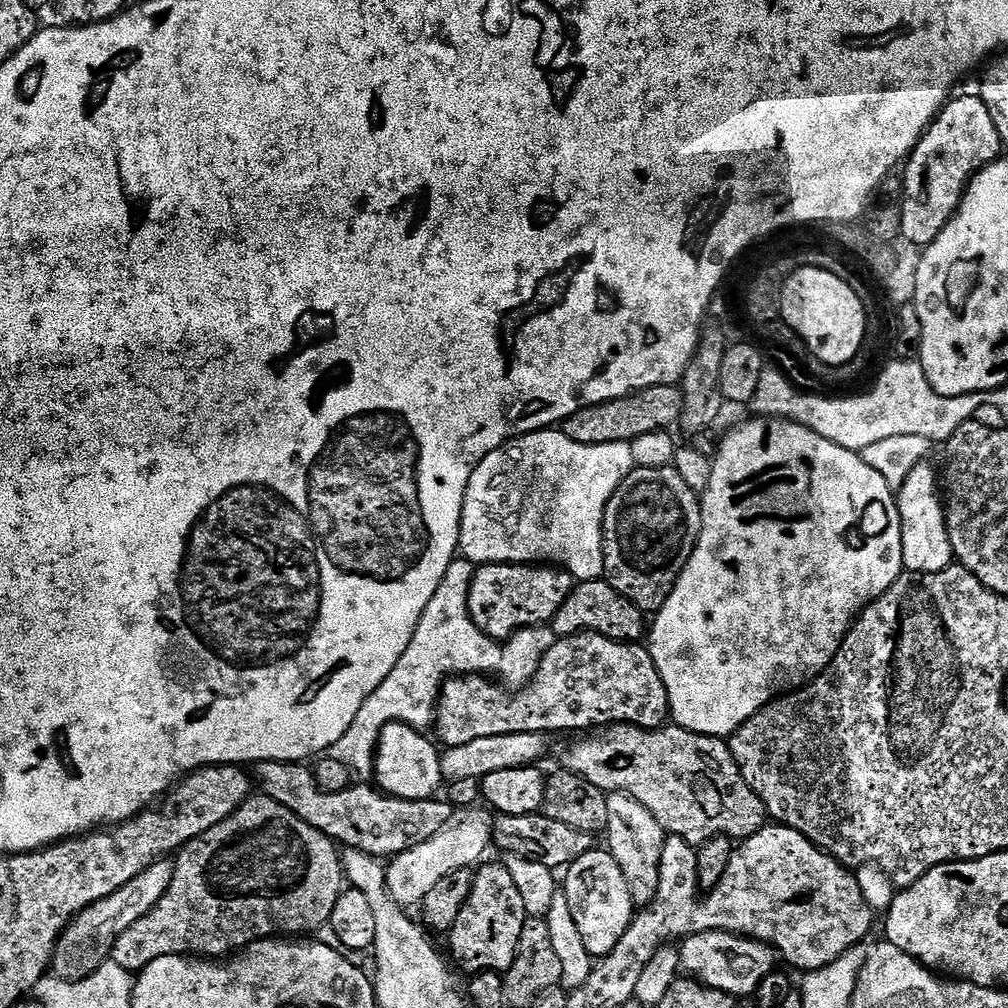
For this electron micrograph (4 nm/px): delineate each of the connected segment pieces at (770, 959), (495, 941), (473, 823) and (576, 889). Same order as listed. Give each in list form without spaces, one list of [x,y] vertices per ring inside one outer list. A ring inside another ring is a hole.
[[[706,931],[687,936],[678,949],[680,970],[683,973],[699,978],[708,987],[722,990],[734,998],[751,997],[762,978],[774,970],[776,963],[769,945],[724,931]]]
[[[500,862],[488,863],[481,863],[475,869],[472,889],[458,914],[458,922],[454,922],[446,936],[453,958],[468,974],[507,972],[518,950],[518,938],[522,938],[522,926],[529,919],[522,894],[518,886],[514,886],[514,878],[510,878],[510,870]]]
[[[478,810],[453,811],[446,826],[442,826],[442,830],[434,834],[434,838],[426,838],[422,846],[414,846],[391,857],[386,868],[388,892],[396,904],[405,910],[411,909],[411,904],[419,905],[426,894],[430,894],[432,887],[446,878],[446,874],[454,874],[459,868],[471,869],[485,859],[484,851],[488,844],[490,848],[493,825],[482,813],[476,811]]]
[[[593,850],[582,854],[569,864],[562,876],[562,891],[566,902],[570,902],[570,914],[578,925],[582,946],[594,958],[603,958],[622,942],[622,934],[632,925],[634,905],[629,887],[619,870],[618,862],[608,850]]]

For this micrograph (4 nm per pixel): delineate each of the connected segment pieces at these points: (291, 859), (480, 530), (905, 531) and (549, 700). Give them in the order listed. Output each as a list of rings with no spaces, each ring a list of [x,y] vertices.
[[[263,794],[253,795],[230,818],[218,822],[218,826],[210,826],[206,834],[198,834],[198,838],[184,845],[174,865],[169,888],[161,900],[122,933],[111,948],[110,959],[130,974],[139,974],[150,962],[163,956],[224,958],[256,940],[281,934],[296,938],[299,932],[316,934],[323,924],[325,927],[331,921],[334,902],[338,902],[346,887],[336,841]]]
[[[555,427],[509,438],[498,450],[482,458],[468,483],[460,519],[459,551],[463,559],[471,560],[476,566],[559,566],[577,581],[601,579],[604,575],[604,511],[614,490],[618,490],[633,467],[629,442],[583,444],[566,438],[564,431]]]
[[[925,462],[914,466],[906,482],[895,493],[900,525],[902,526],[902,558],[909,572],[934,574],[953,567],[954,557],[950,546],[950,534],[944,521],[942,488],[938,483],[938,472]]]
[[[579,632],[577,636],[561,636],[556,644],[547,650],[545,657],[542,658],[541,665],[538,666],[537,673],[523,689],[520,691],[509,691],[501,686],[495,679],[489,678],[484,674],[461,674],[451,677],[444,681],[444,686],[440,690],[440,698],[436,701],[436,715],[434,717],[434,729],[436,728],[435,739],[439,741],[445,749],[466,746],[466,742],[474,742],[474,738],[490,738],[498,734],[522,734],[523,732],[543,732],[553,734],[552,732],[580,732],[583,728],[592,728],[588,730],[600,730],[605,726],[613,724],[633,724],[636,728],[645,730],[659,730],[669,723],[670,713],[668,711],[668,695],[666,686],[658,674],[658,666],[654,666],[654,658],[648,653],[647,647],[640,642],[625,642],[622,640],[611,640],[602,634],[593,632]]]

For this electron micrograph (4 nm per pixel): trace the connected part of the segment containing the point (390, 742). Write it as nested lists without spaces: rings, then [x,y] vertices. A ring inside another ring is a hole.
[[[387,724],[381,730],[374,757],[374,780],[381,792],[403,800],[431,800],[437,795],[436,787],[442,784],[441,753],[429,740],[408,724]]]

